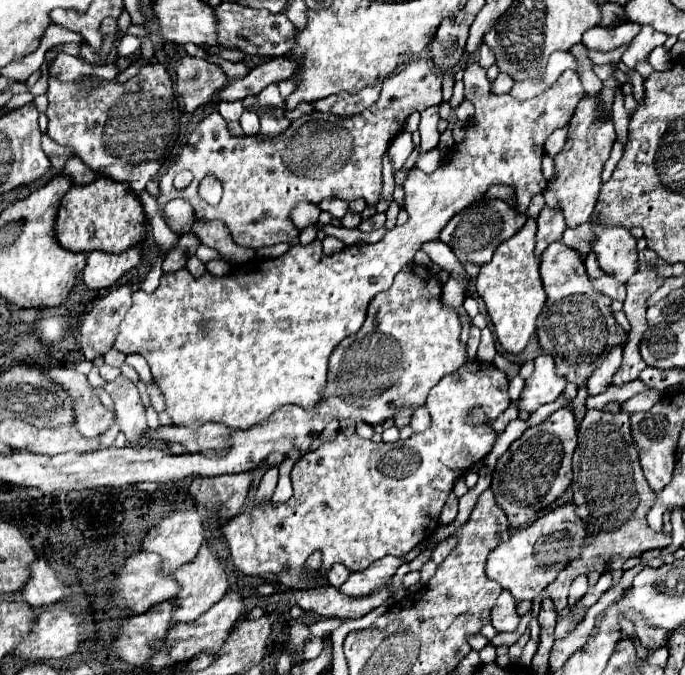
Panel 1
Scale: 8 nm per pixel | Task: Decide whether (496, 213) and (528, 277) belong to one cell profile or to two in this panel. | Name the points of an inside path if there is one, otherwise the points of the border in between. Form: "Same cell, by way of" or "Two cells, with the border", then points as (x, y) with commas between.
Two cells, with the border (480, 266), (491, 262), (495, 249), (498, 249), (499, 245), (503, 244), (503, 241), (515, 235), (528, 219)

